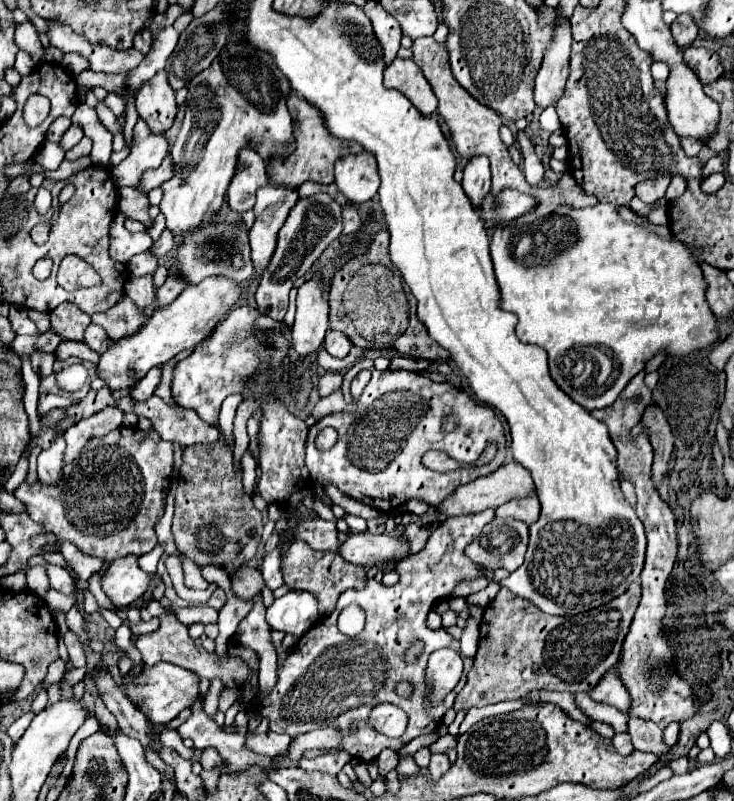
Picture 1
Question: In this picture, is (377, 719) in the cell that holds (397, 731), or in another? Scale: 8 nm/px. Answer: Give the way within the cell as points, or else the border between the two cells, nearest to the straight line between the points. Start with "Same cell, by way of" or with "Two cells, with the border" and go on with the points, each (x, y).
Same cell, by way of (385, 729)

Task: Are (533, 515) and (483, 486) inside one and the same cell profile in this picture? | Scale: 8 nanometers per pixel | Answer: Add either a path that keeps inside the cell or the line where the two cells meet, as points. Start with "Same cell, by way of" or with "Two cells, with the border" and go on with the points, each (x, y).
Two cells, with the border (495, 510), (497, 510), (501, 505), (507, 503), (507, 501), (512, 501), (513, 499), (520, 499), (523, 497), (528, 497), (532, 494), (536, 494)

